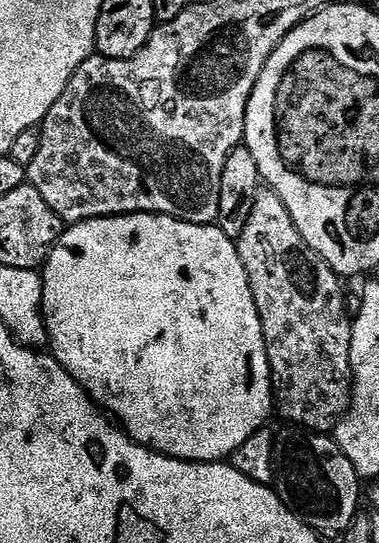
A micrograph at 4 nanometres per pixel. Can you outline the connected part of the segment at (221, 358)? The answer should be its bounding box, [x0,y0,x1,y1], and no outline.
[42,213,274,463]

